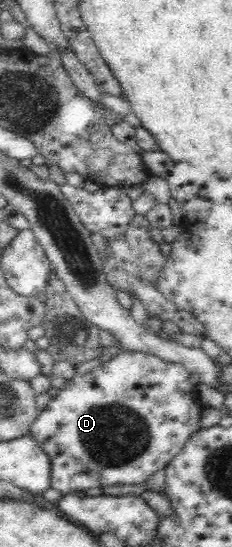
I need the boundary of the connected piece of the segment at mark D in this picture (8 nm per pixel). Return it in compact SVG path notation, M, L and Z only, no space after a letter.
M119 351L113 355L110 361L100 363L98 367L89 373L74 374L65 381L64 387L57 390L57 394L51 396L50 401L42 411L38 412L34 423L28 428L27 435L44 450L50 460L50 489L56 489L60 493L76 493L86 491L91 487L110 487L110 485L138 485L145 482L156 471L164 469L168 462L181 450L181 447L188 441L192 434L201 428L200 412L203 408L199 400L197 384L193 384L189 378L190 373L178 363L163 361L157 355L141 351Z

